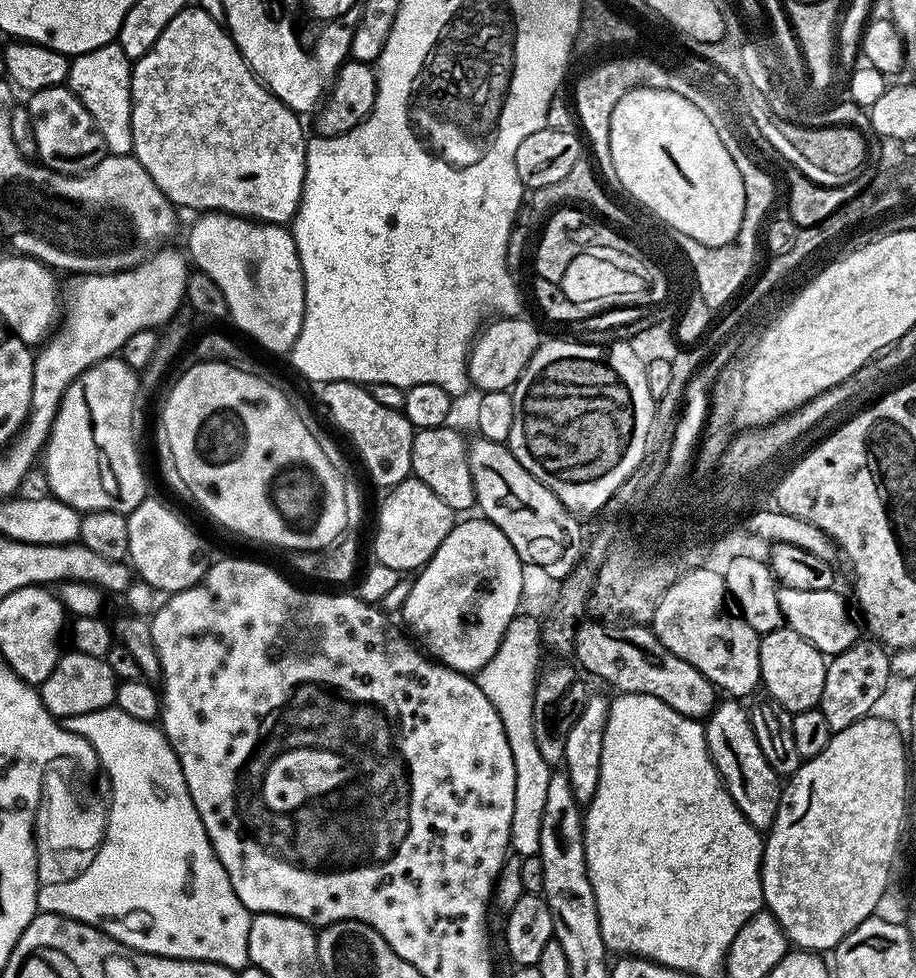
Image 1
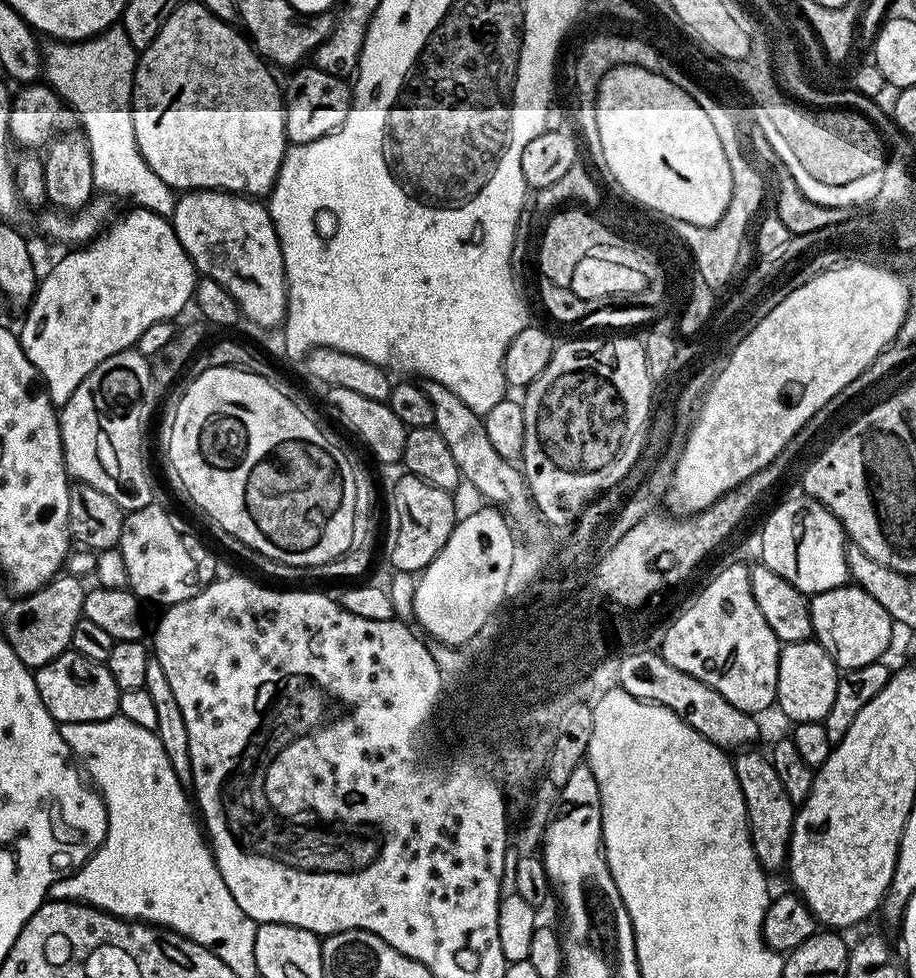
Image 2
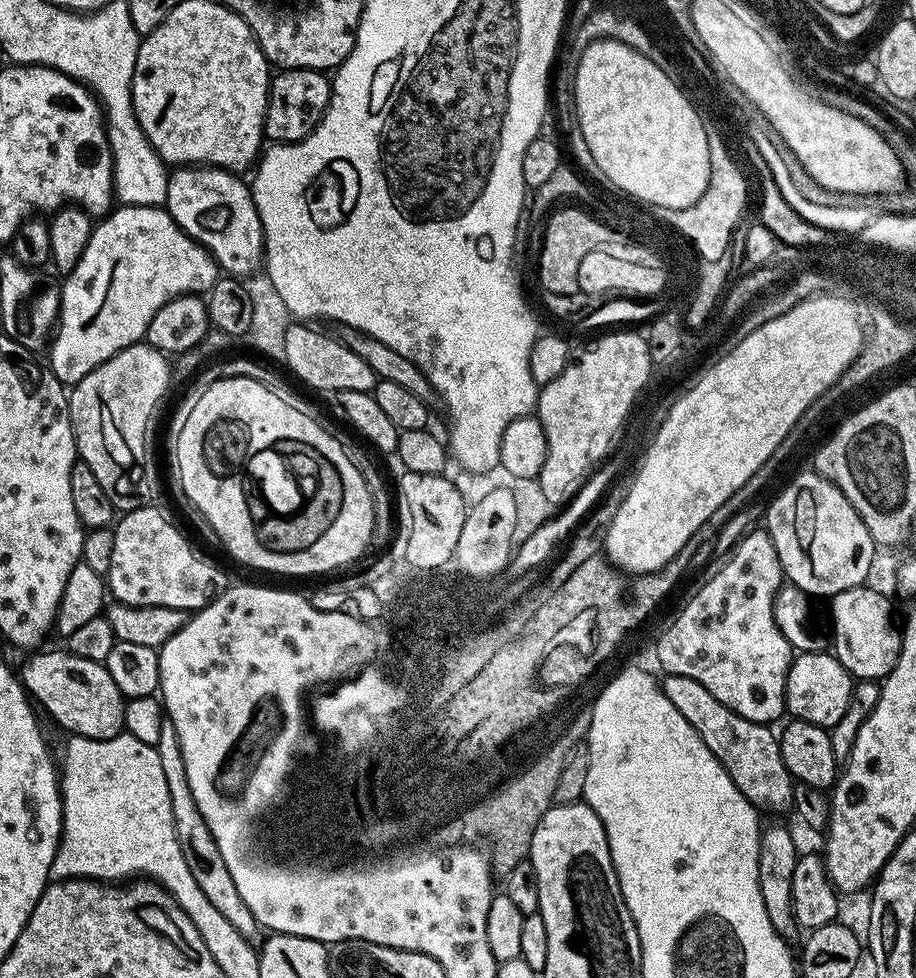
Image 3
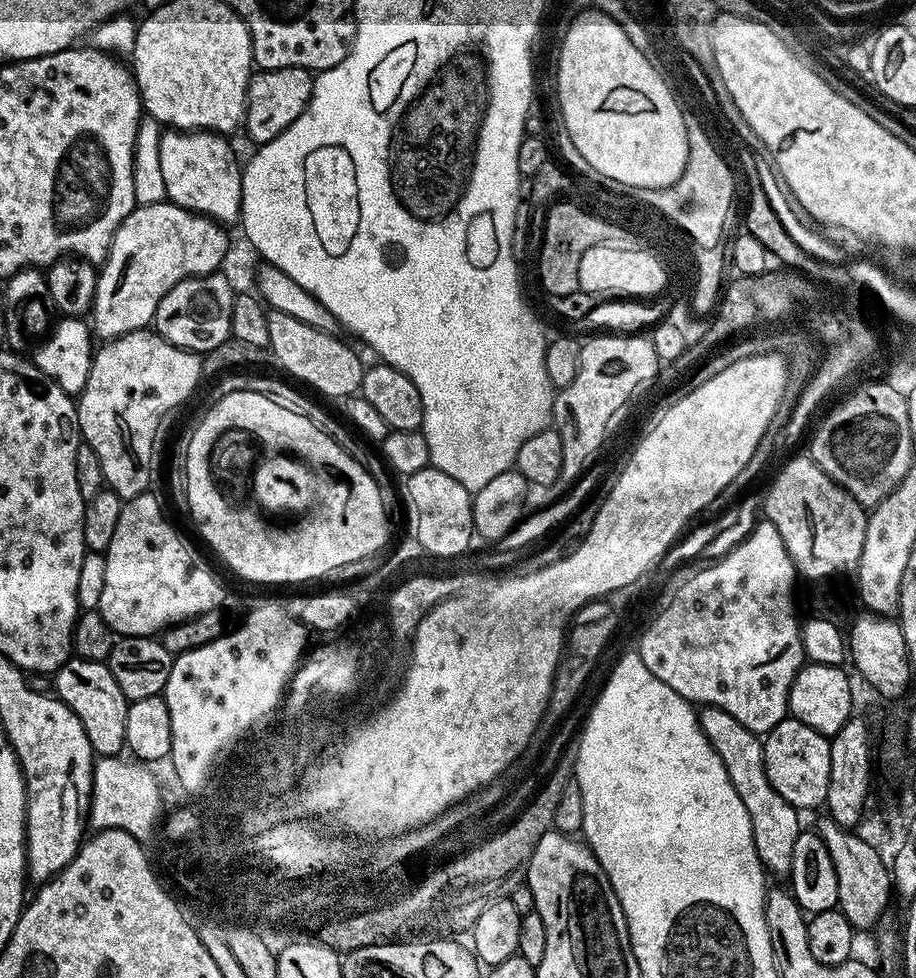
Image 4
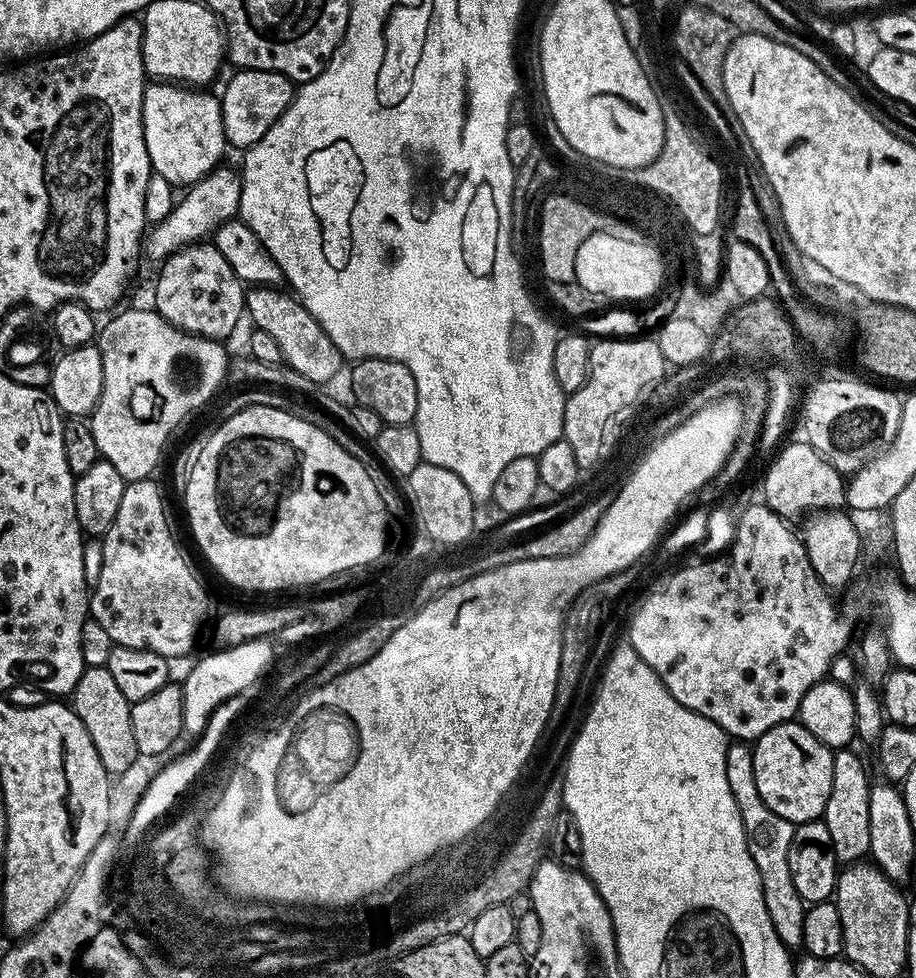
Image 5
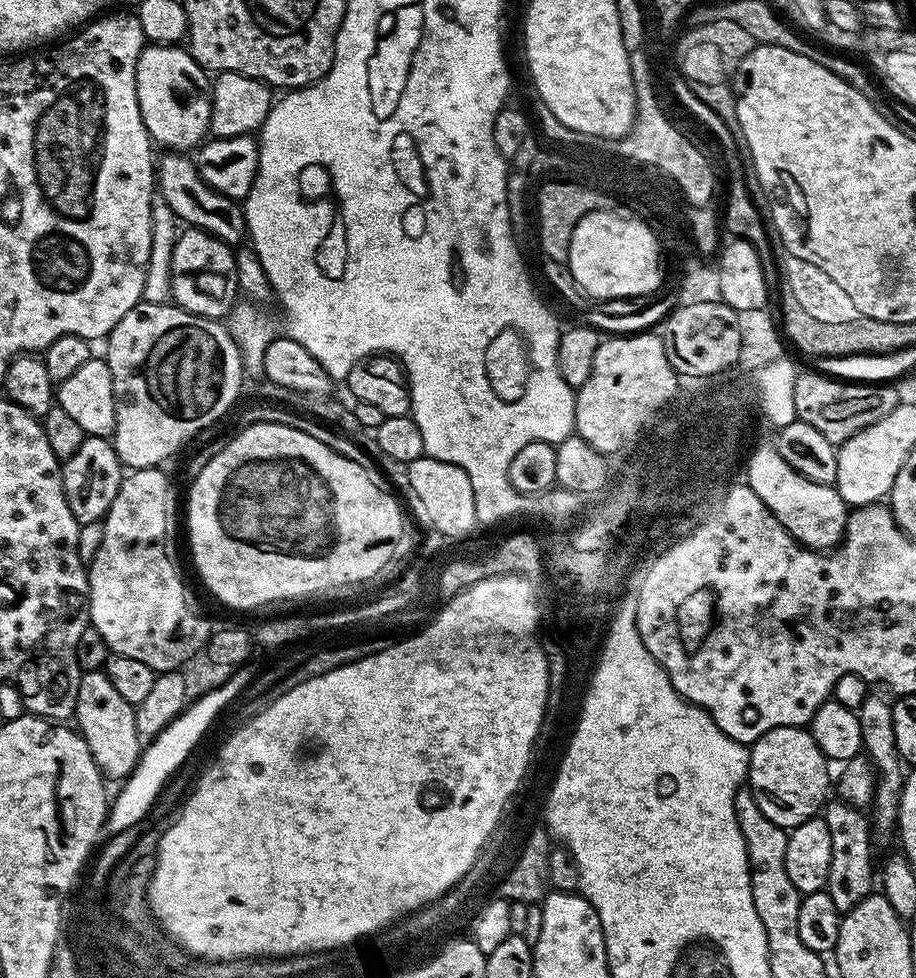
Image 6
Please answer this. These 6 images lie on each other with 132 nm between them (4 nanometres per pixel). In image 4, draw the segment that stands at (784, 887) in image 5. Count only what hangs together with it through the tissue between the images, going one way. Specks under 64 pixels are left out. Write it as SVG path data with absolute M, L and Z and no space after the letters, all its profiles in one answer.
M704 706L699 709L700 728L708 736L712 749L722 758L722 766L726 766L726 774L742 798L742 806L746 806L746 814L750 814L756 857L769 873L787 877L792 870L794 858L794 842L798 842L798 834L802 831L801 813L792 808L770 786L764 769L764 745L761 737L751 732L734 714L726 714L726 710Z

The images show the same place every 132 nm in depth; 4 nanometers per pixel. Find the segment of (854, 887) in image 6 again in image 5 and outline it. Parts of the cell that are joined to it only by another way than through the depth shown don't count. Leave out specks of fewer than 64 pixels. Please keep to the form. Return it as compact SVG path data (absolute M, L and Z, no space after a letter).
M846 747L832 753L830 798L826 798L822 817L826 830L830 830L830 842L840 866L863 861L870 853L870 779L863 762L852 751Z

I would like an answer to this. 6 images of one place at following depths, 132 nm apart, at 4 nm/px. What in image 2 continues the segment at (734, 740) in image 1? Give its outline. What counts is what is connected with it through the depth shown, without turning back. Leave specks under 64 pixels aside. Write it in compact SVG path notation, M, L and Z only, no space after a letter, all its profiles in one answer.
M740 750L735 753L736 777L742 790L742 798L746 802L748 815L748 833L754 846L754 854L758 858L765 873L773 874L785 867L788 862L788 840L792 836L792 823L796 817L797 805L787 796L786 789L778 779L778 770L768 761L763 751Z

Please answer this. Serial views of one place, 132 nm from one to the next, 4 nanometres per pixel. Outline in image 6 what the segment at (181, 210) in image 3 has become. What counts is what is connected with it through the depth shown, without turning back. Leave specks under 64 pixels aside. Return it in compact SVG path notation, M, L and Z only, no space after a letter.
M154 43L144 47L136 67L136 93L142 122L159 147L188 154L204 143L212 113L212 80L187 47Z

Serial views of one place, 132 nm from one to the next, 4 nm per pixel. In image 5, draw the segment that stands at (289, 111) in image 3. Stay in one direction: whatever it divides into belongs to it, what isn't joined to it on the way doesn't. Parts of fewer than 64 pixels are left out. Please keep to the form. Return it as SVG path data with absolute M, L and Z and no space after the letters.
M241 68L233 71L229 78L224 93L219 93L218 99L222 110L222 126L224 138L229 145L232 144L239 150L253 148L260 139L282 118L284 111L292 105L294 95L294 82L286 78L286 74L278 74L270 70L254 70Z

